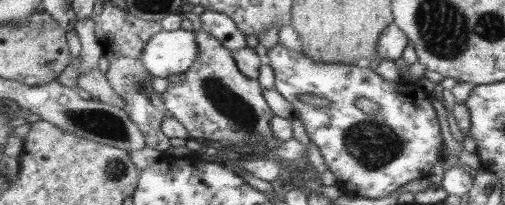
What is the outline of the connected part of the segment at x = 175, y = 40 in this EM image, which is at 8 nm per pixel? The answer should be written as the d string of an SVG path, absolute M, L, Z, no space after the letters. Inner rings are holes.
M162 31L150 36L140 52L140 61L150 76L166 78L188 70L196 58L193 31Z

